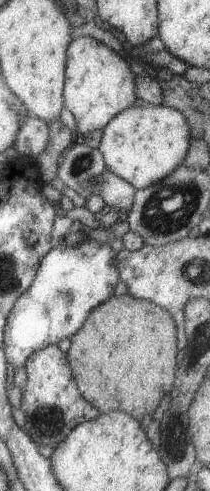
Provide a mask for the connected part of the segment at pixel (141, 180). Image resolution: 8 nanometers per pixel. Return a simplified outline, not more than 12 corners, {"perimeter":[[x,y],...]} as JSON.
{"perimeter":[[129,106],[102,129],[109,172],[142,190],[183,165],[185,116]]}

